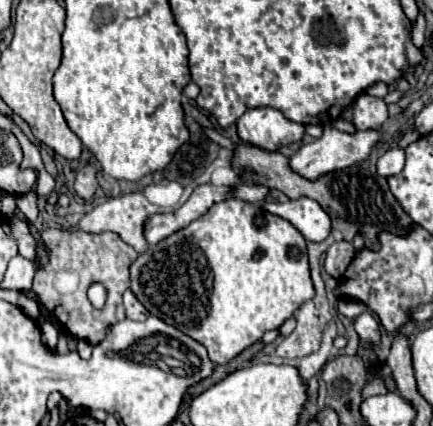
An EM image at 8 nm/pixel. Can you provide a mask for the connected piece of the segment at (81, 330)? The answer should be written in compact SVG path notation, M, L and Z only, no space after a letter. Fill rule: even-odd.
M44 229L40 233L42 243L46 245L48 251L48 263L44 267L38 267L36 277L34 277L34 287L32 291L36 293L38 301L78 339L86 339L90 345L98 345L104 337L106 337L106 329L118 321L124 319L124 305L122 305L122 295L124 291L130 287L130 275L128 269L134 263L134 259L138 257L138 253L126 245L122 239L118 239L118 235L114 233L102 233L102 235L88 235L84 231L64 231L64 229ZM100 281L106 287L106 303L102 309L92 307L86 291L88 287Z

